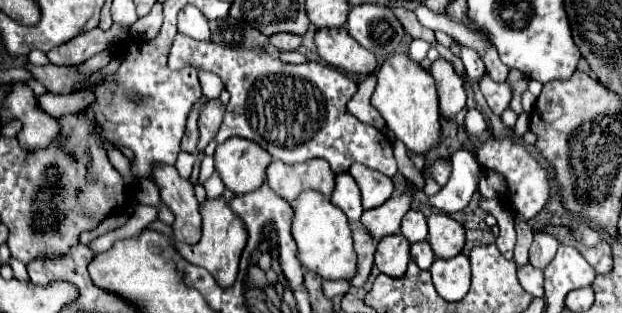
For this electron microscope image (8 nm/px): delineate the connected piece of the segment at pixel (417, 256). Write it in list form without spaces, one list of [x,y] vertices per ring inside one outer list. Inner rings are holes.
[[[420,241],[420,243],[412,243],[410,247],[410,255],[416,261],[416,265],[420,269],[430,269],[430,265],[434,263],[434,251],[430,247],[428,241]]]

